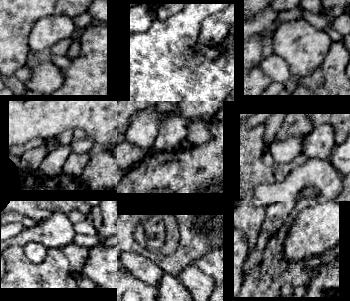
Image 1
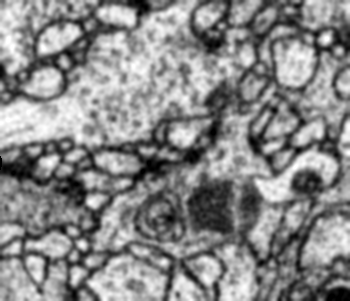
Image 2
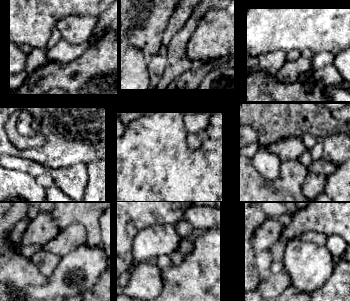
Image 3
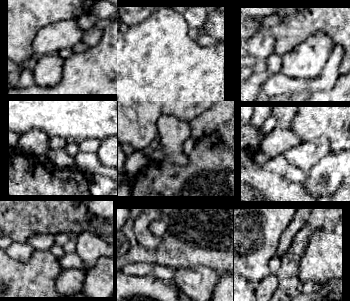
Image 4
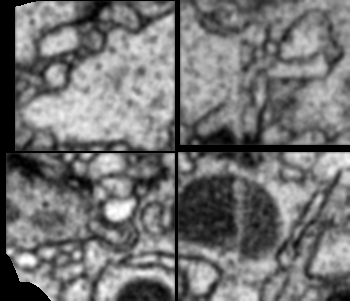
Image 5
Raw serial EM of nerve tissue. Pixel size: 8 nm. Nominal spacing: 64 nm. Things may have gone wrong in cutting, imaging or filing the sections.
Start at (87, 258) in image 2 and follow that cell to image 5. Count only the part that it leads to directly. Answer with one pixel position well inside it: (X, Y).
(67, 273)

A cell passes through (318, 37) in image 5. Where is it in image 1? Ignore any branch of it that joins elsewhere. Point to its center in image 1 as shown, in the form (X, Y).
(305, 50)

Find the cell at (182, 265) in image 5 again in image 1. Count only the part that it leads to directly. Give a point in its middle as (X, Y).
(200, 286)

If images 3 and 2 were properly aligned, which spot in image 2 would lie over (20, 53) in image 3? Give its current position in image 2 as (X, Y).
(125, 156)

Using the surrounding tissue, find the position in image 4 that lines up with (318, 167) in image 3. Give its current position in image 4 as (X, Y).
(76, 259)

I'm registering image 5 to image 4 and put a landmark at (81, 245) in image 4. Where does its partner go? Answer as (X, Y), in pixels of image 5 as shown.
(91, 251)

